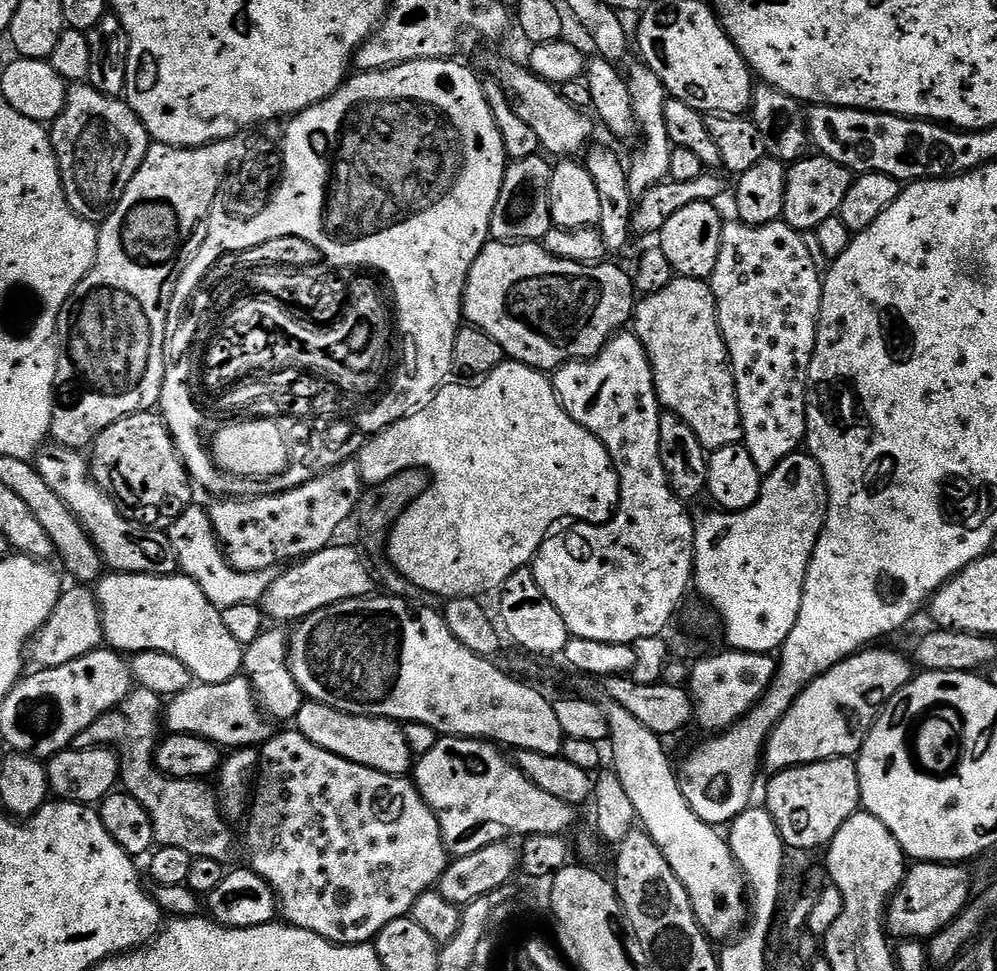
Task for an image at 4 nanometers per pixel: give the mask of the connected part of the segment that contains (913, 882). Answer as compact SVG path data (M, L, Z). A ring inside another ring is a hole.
M913 863L905 871L900 889L888 901L887 931L893 937L900 936L901 941L923 941L941 932L947 924L951 924L968 907L973 895L972 876L964 868L967 867L960 864Z

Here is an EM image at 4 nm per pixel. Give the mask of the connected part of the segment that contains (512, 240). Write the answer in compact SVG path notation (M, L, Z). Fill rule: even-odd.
M543 155L527 156L509 163L504 171L502 190L494 206L490 222L490 236L502 244L527 244L543 241L554 226L550 214L550 178L553 165Z

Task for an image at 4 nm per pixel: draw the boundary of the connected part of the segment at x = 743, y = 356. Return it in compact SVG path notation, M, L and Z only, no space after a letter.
M783 219L775 220L762 226L750 226L739 222L725 223L722 230L722 250L718 250L718 266L714 266L714 274L710 277L714 302L716 303L716 320L720 324L720 333L724 345L728 348L728 363L732 366L732 377L736 383L736 401L740 411L740 422L744 425L743 446L750 450L750 458L754 458L754 466L758 466L761 474L773 472L783 460L794 453L805 443L808 434L808 371L812 355L816 349L816 327L820 317L820 303L824 281L821 269L810 258L810 250L806 250L803 235L784 223Z

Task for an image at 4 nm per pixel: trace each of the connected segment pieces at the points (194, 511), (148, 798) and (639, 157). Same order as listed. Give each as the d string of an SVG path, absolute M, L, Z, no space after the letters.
M188 506L183 509L167 525L166 531L170 538L170 546L174 546L174 554L178 554L179 571L191 578L210 598L210 602L218 609L226 609L243 604L259 605L264 596L272 589L272 584L278 579L275 571L270 572L239 572L230 566L214 534L214 526L210 522L207 511L202 507Z
M133 687L131 694L98 722L90 722L74 741L77 748L111 746L120 757L120 780L123 791L129 792L150 814L159 847L178 846L194 858L210 858L228 862L236 836L227 824L217 793L207 788L203 779L172 780L156 766L156 749L162 739L162 698L154 690Z
M636 62L632 69L627 69L626 79L638 132L641 137L644 135L644 145L633 154L632 164L627 165L630 194L633 198L638 198L646 194L646 190L669 179L670 154L674 147L666 130L666 102L670 97L664 88L662 78L658 78L658 74L654 74L654 70L650 70L643 62Z

